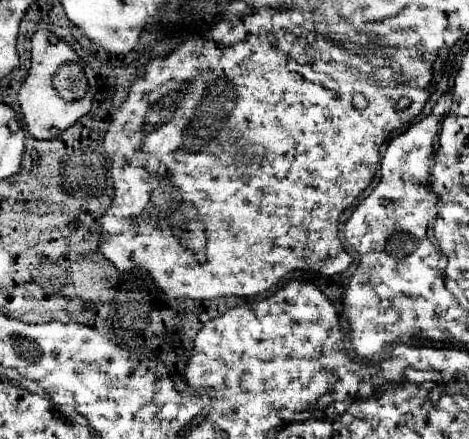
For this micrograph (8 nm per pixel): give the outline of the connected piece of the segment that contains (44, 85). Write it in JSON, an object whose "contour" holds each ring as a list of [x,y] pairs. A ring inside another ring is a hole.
{"contour":[[[37,31],[31,39],[33,43],[33,51],[31,51],[31,69],[29,69],[29,75],[19,91],[19,105],[21,105],[21,113],[23,113],[23,119],[27,123],[27,129],[29,133],[35,137],[35,139],[55,139],[59,137],[67,127],[71,127],[77,119],[81,119],[85,113],[89,113],[91,109],[91,99],[93,95],[85,95],[81,97],[79,101],[63,101],[57,91],[53,89],[51,85],[51,79],[53,79],[53,73],[57,71],[57,67],[65,61],[79,61],[79,55],[75,53],[75,49],[59,39],[59,43],[51,43],[49,39],[49,33],[51,31]]]}

